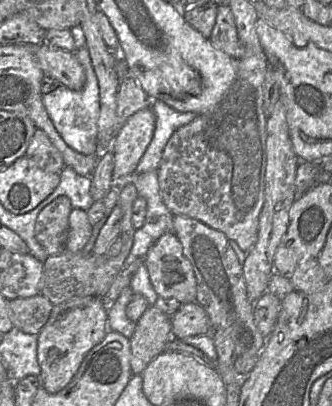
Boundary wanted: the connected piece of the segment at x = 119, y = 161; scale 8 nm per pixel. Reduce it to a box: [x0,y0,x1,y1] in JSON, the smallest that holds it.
[111,106,155,179]

